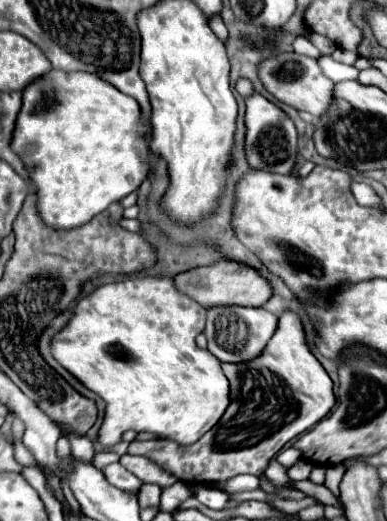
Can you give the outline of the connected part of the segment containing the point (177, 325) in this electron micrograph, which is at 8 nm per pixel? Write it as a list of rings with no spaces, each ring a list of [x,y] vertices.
[[[135,277],[135,279],[125,279],[125,281],[115,281],[115,283],[107,283],[107,285],[101,285],[97,287],[95,291],[91,291],[89,295],[81,297],[77,301],[77,307],[75,307],[75,313],[73,317],[69,319],[69,323],[57,333],[53,335],[51,339],[51,355],[57,359],[57,363],[61,367],[65,367],[73,377],[77,377],[89,391],[97,393],[105,403],[107,403],[107,409],[105,409],[105,419],[101,423],[101,429],[99,429],[99,443],[107,449],[111,449],[113,445],[121,443],[121,437],[125,431],[133,429],[137,433],[141,431],[151,431],[151,433],[157,433],[159,437],[163,439],[173,439],[177,441],[179,445],[191,445],[195,443],[199,437],[203,437],[219,419],[221,415],[225,413],[227,405],[229,405],[229,381],[227,377],[223,375],[221,371],[221,361],[211,355],[209,351],[201,351],[195,343],[195,337],[203,331],[203,323],[205,323],[205,307],[201,307],[199,303],[195,303],[193,299],[187,299],[187,295],[179,293],[175,283],[173,283],[173,277]]]

